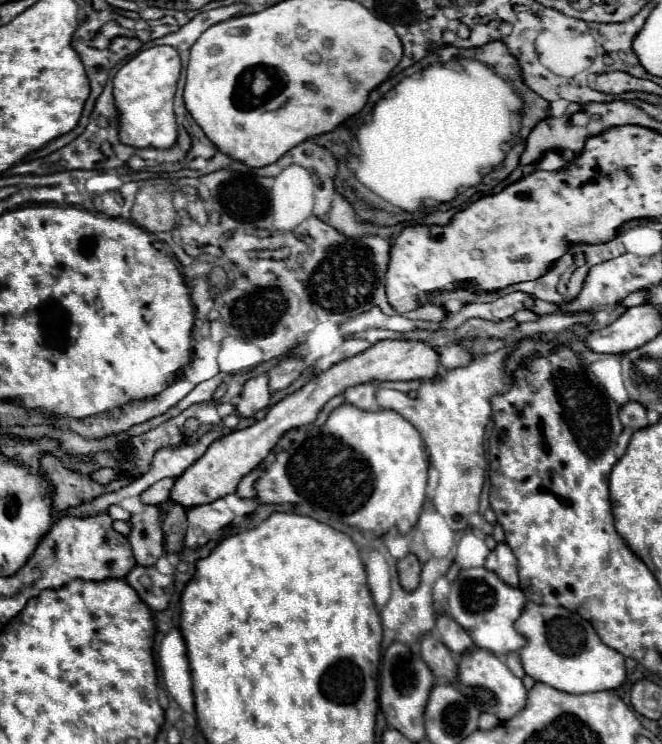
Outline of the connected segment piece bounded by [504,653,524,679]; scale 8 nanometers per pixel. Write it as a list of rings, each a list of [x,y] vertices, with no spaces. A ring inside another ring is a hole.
[[[510,653],[510,655],[506,655],[504,657],[504,661],[506,661],[506,665],[508,665],[508,669],[516,675],[516,677],[524,677],[524,669],[522,669],[522,663],[520,663],[520,657],[516,655],[516,653]]]

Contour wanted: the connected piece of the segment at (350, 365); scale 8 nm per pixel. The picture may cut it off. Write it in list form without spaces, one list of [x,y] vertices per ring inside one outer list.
[[[378,341],[374,343],[364,353],[344,359],[332,365],[330,369],[326,369],[324,373],[318,373],[316,377],[312,377],[302,389],[298,389],[296,393],[272,405],[268,415],[256,425],[244,431],[234,431],[214,441],[208,447],[208,451],[176,479],[170,491],[170,503],[176,503],[184,511],[188,511],[196,505],[212,503],[220,497],[234,493],[240,479],[248,475],[252,469],[256,469],[266,459],[266,455],[272,451],[272,447],[282,439],[286,431],[314,423],[320,409],[332,397],[342,395],[344,389],[366,385],[366,383],[382,383],[382,381],[412,381],[412,379],[432,381],[432,377],[436,377],[436,365],[438,365],[436,351],[422,341]]]

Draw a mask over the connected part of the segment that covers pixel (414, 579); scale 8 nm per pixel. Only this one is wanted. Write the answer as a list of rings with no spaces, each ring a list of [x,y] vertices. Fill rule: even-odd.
[[[406,555],[398,561],[398,577],[400,577],[400,585],[404,591],[412,591],[416,589],[418,581],[420,581],[420,563],[416,559],[416,555]]]

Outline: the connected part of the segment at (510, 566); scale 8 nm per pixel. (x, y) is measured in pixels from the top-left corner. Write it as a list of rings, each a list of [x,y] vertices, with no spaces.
[[[498,543],[498,547],[494,551],[490,551],[484,567],[488,571],[496,573],[510,587],[518,587],[518,565],[516,565],[516,557],[508,549],[506,543]]]

